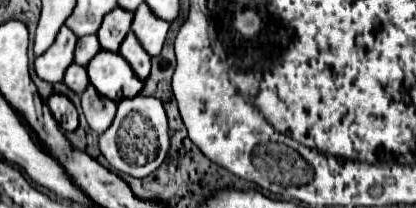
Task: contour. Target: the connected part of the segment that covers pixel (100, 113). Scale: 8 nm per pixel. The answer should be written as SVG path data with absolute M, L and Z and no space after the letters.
M92 84L82 92L82 112L92 130L104 132L116 114L116 102L104 98Z

